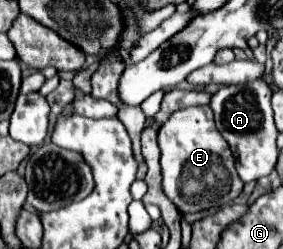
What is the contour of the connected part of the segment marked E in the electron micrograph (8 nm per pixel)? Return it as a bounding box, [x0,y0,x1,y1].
[158,105,242,213]

